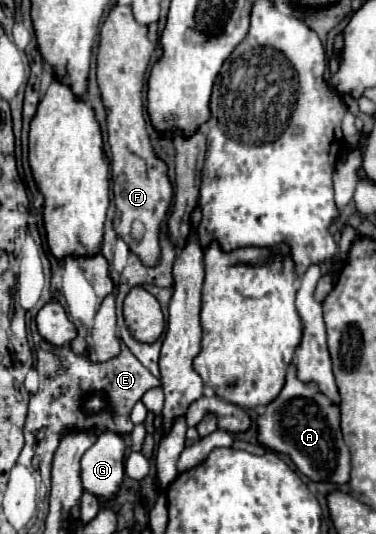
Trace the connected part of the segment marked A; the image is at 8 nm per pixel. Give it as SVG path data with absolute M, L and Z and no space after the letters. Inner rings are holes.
M289 366L281 394L267 404L257 424L259 442L275 452L289 454L297 468L311 480L331 480L335 484L345 484L349 480L351 456L341 436L339 408L333 406L331 400L317 390L317 386L297 380L295 366Z

